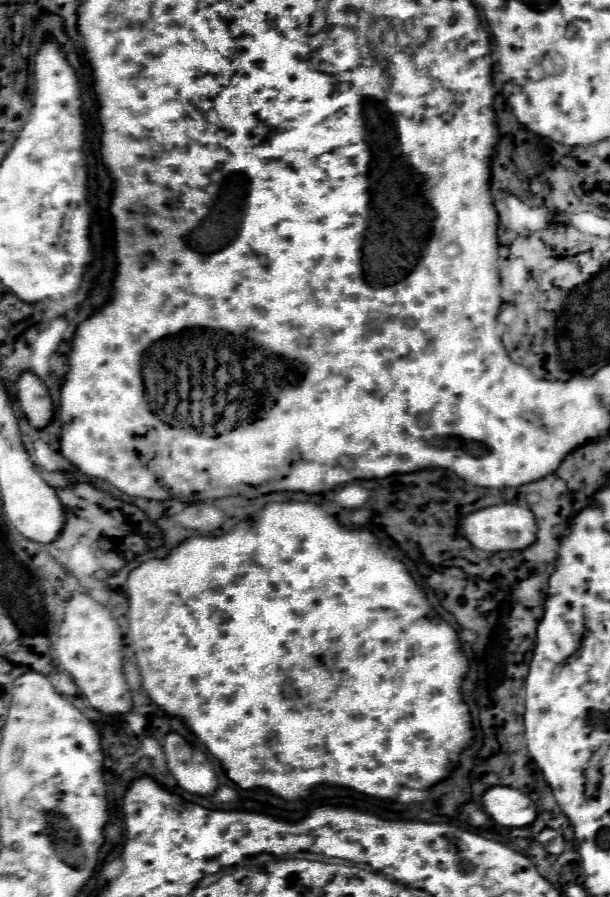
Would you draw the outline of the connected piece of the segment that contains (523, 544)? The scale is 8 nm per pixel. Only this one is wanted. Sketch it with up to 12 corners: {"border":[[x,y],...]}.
{"border":[[488,506],[460,520],[484,552],[526,550],[538,526],[528,508]]}

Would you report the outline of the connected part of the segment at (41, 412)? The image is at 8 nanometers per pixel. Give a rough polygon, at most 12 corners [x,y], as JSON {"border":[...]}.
{"border":[[36,374],[16,380],[18,402],[34,428],[52,418],[52,398]]}

